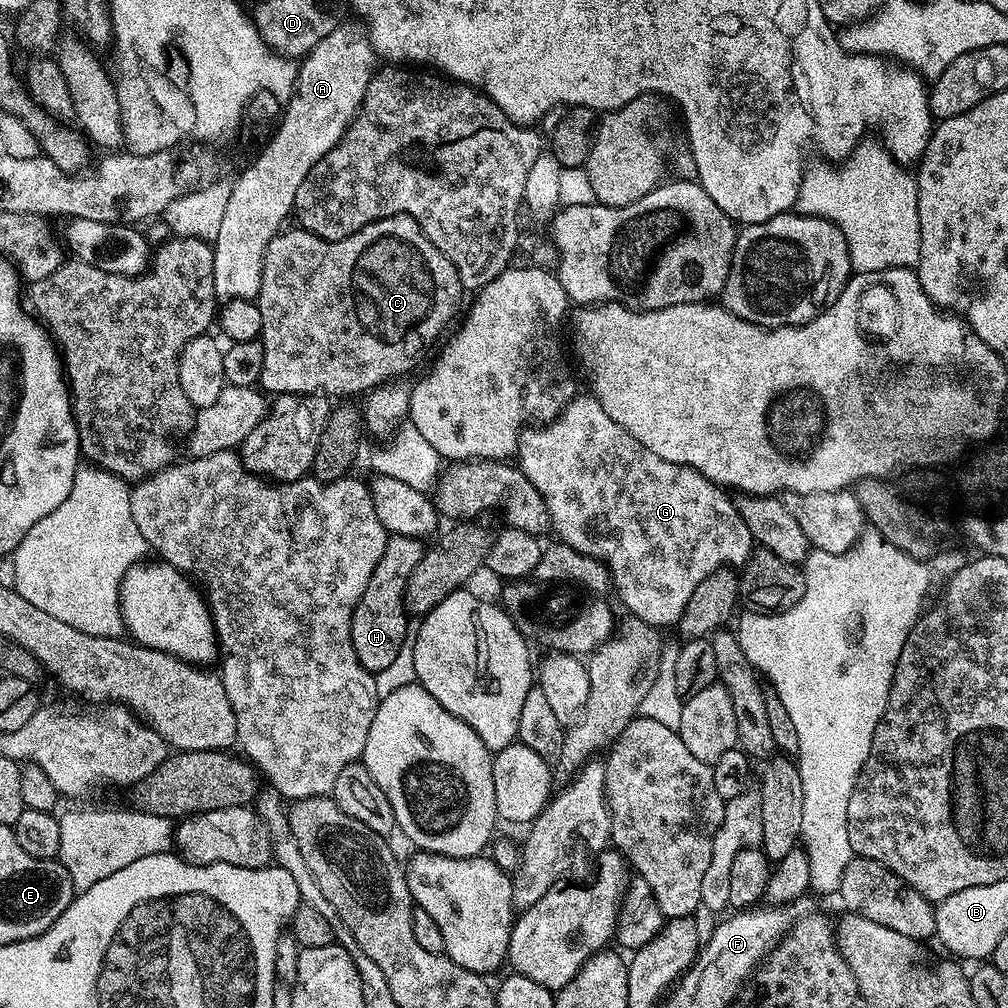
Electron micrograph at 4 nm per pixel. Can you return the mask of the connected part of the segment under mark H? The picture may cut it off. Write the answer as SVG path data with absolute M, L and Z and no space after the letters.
M389 535L386 550L378 566L374 566L370 582L366 582L362 607L356 608L352 615L352 645L358 662L367 672L375 674L390 666L402 650L404 640L410 636L410 616L404 607L404 591L425 551L423 539Z

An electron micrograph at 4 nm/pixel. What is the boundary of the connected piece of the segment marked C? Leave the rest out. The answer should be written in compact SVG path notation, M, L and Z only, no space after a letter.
M387 216L354 234L341 240L323 240L314 234L304 231L299 226L292 226L287 230L276 233L275 238L264 255L264 269L262 270L262 286L256 303L262 314L261 343L263 346L262 370L259 374L259 387L269 395L294 394L314 396L323 394L332 396L350 396L352 394L366 394L381 384L400 378L403 372L408 372L420 360L427 344L432 344L444 332L444 327L452 320L456 307L460 304L460 295L465 295L466 289L460 285L456 264L426 238L426 234L418 226L418 222L409 216Z

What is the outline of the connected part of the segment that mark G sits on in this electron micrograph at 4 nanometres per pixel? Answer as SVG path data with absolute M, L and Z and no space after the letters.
M591 394L573 396L571 402L556 415L554 420L547 421L543 426L532 426L521 431L520 445L516 448L515 459L518 461L518 467L522 470L522 474L526 474L526 478L530 478L530 482L534 482L538 494L542 494L542 498L546 502L551 531L553 533L556 531L560 535L557 536L559 543L574 546L574 550L587 556L593 556L595 560L601 560L612 576L614 592L620 595L621 602L628 607L627 611L642 622L653 624L656 628L663 629L664 624L675 625L679 621L682 610L686 610L686 602L690 602L690 594L694 594L694 590L698 587L698 582L702 582L702 578L714 574L720 568L742 566L754 551L754 541L750 530L746 530L746 522L742 522L733 497L728 497L731 495L725 489L718 484L711 484L706 477L698 474L690 466L671 464L666 462L666 458L658 458L658 454L646 450L646 446L642 446L634 438L630 438L630 434L626 434L626 430L622 430L622 426L618 426L618 422L614 422L614 418L610 418L610 414L606 414L606 410L602 410L602 406Z

